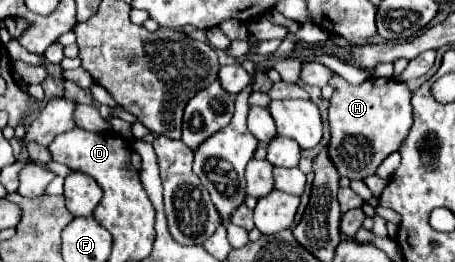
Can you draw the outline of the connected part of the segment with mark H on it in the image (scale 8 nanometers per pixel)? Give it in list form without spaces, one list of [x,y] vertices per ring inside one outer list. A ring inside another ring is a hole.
[[[337,73],[329,85],[335,89],[329,105],[329,157],[335,163],[339,175],[349,179],[369,177],[387,155],[399,149],[411,129],[411,91],[405,83],[379,77],[367,79],[359,85],[351,85]]]

